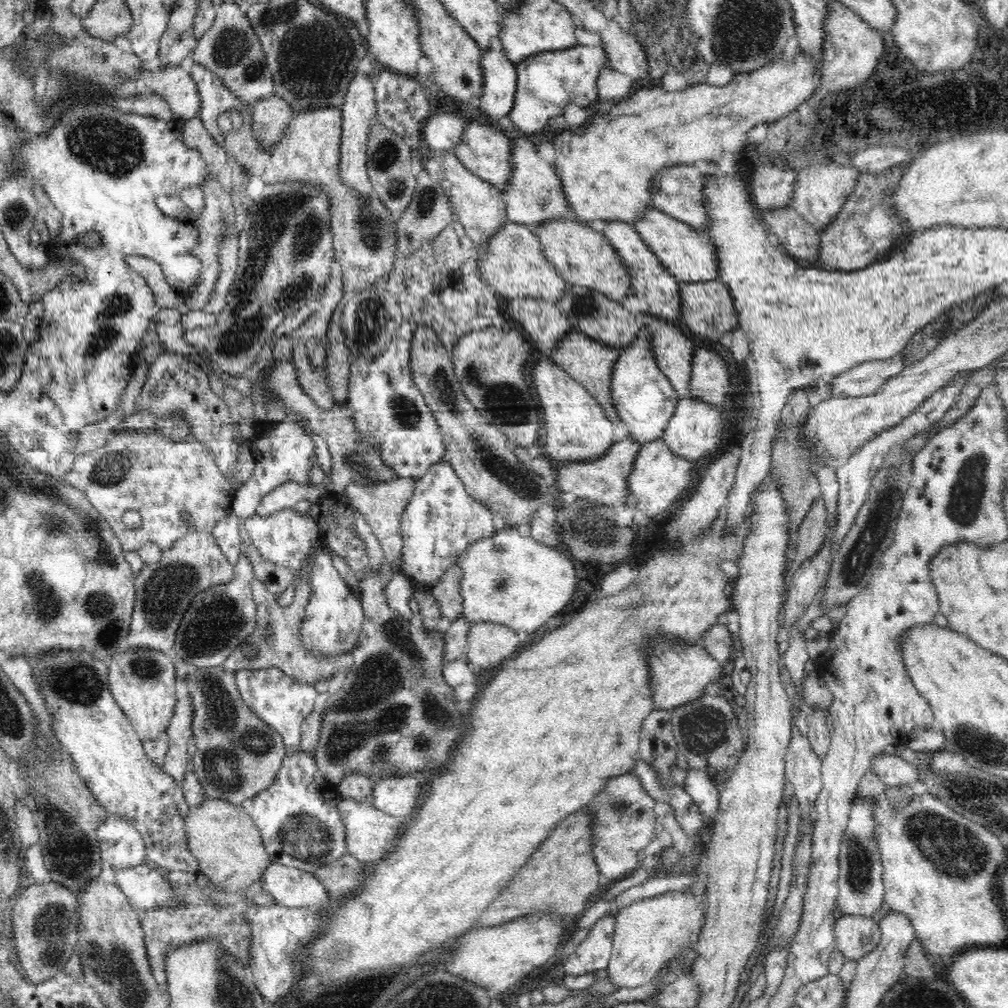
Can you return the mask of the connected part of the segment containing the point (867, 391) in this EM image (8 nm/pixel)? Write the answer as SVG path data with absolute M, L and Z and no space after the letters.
M901 353L886 360L862 362L839 376L827 379L829 389L838 390L840 394L836 396L868 396L878 392L890 378L906 367Z

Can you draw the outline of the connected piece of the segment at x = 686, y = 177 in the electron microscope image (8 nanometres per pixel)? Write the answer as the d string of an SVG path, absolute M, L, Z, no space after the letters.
M678 164L678 166L662 168L656 176L652 176L650 197L652 197L653 207L703 232L710 224L710 217L704 207L704 200L706 200L702 193L704 184L706 184L706 175L694 165Z

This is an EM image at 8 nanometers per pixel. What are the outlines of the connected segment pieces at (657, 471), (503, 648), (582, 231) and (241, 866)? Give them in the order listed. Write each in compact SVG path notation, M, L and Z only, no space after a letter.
M660 438L655 441L648 441L641 445L641 450L636 456L632 474L627 477L626 488L632 496L638 498L634 509L640 510L647 514L651 519L657 514L666 514L672 506L672 502L676 502L681 492L686 492L692 484L694 474L695 461L689 461L682 456L674 455L670 447L666 446L666 441Z
M471 622L466 640L466 658L475 668L494 668L520 650L514 629L490 622Z
M556 218L538 224L533 228L533 232L542 244L546 259L568 284L601 292L608 296L608 299L620 304L628 298L628 295L635 294L631 287L631 275L626 271L622 259L603 234L590 227L590 224L569 218Z
M206 799L198 806L190 806L185 827L186 844L198 860L198 870L222 891L239 894L240 890L257 884L264 870L271 866L262 835L241 806L222 799Z

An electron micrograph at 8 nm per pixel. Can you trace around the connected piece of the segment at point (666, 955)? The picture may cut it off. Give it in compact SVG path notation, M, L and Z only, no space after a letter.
M672 891L634 901L614 912L613 950L608 962L608 978L617 988L636 988L652 982L680 948L698 942L706 920L705 895Z

